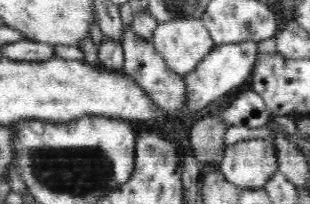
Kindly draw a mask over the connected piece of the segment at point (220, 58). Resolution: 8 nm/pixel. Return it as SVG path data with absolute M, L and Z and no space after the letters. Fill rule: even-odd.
M253 41L214 45L213 50L205 56L197 68L189 76L182 78L187 86L187 92L190 94L188 97L190 112L196 113L203 110L207 104L217 100L219 96L225 96L233 88L245 84L253 76L257 54L257 42Z

